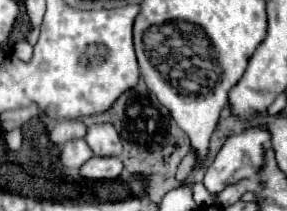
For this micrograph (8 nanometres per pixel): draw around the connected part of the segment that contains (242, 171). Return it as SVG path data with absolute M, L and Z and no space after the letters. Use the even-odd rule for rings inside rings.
M253 125L239 135L231 135L225 141L223 149L217 153L213 165L205 173L203 185L209 189L209 193L220 193L229 183L237 183L243 177L253 177L255 171L259 171L259 167L263 165L265 143L269 141L271 141L271 133L267 131L267 125Z

